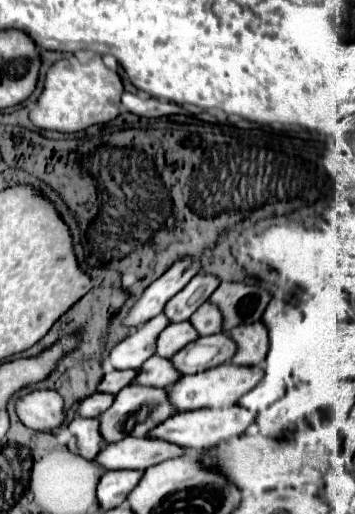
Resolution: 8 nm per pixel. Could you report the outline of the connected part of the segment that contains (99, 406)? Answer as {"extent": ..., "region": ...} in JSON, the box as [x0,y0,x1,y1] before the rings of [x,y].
{"extent":[80,393,114,417],"region":[[[94,393],[80,405],[82,417],[100,417],[110,405],[114,403],[114,395],[108,393]]]}

